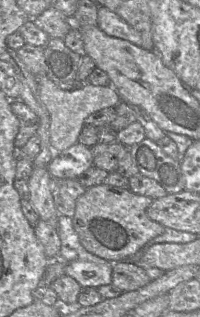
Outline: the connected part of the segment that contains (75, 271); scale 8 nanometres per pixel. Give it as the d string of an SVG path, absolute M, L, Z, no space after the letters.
M60 215L57 219L58 235L61 242L59 259L65 263L65 274L75 279L81 287L98 288L112 283L113 263L88 252L80 243L74 230L72 218Z

